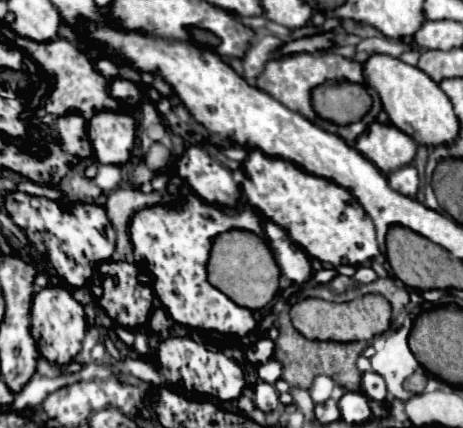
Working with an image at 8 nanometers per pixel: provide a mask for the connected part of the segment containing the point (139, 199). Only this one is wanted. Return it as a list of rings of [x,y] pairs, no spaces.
[[[118,188],[108,196],[106,202],[106,214],[116,230],[116,250],[112,254],[112,260],[124,260],[124,262],[134,262],[130,238],[128,238],[128,226],[130,218],[146,208],[162,202],[160,192],[142,192],[140,188]]]

